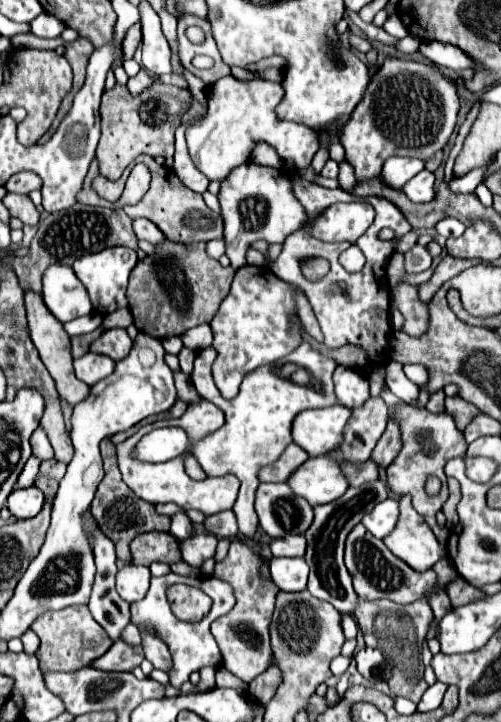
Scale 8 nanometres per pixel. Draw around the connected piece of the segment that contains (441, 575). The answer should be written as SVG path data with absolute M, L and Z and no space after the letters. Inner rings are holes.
M442 558L442 560L434 566L434 572L438 574L438 586L440 586L440 588L444 588L444 586L456 576L456 570L454 570L454 566L450 564L448 558Z

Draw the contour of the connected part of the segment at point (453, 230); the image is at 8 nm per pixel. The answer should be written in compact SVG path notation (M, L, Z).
M448 216L448 218L444 218L444 220L440 220L440 222L436 224L436 232L442 234L444 238L460 236L464 230L466 230L466 226L464 226L460 220L454 220L452 216Z

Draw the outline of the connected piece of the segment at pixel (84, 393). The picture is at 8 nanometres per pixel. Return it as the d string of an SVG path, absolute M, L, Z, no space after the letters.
M24 292L24 302L26 302L26 312L28 312L28 326L30 326L30 336L32 336L32 342L36 346L36 350L40 352L40 358L44 362L44 366L48 368L50 376L54 378L56 382L56 390L60 394L62 400L66 400L70 406L76 406L80 400L86 400L88 398L88 392L90 392L90 386L86 386L84 382L80 382L76 376L74 376L74 368L72 368L72 356L70 356L70 336L68 332L64 330L64 324L60 324L46 308L42 296L38 292Z

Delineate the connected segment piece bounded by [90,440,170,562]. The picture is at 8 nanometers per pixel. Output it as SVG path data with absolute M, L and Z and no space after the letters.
M104 440L100 444L100 450L102 450L102 460L104 460L104 480L100 482L98 490L96 490L96 498L92 502L92 516L96 518L98 522L98 528L104 532L104 536L108 536L114 546L116 546L116 556L124 562L130 562L132 556L130 556L130 542L142 534L142 532L150 532L150 530L160 530L160 532L168 532L170 530L170 518L168 516L160 516L152 504L136 498L136 494L124 484L122 476L120 476L120 470L118 470L118 464L116 464L116 448L110 440Z

